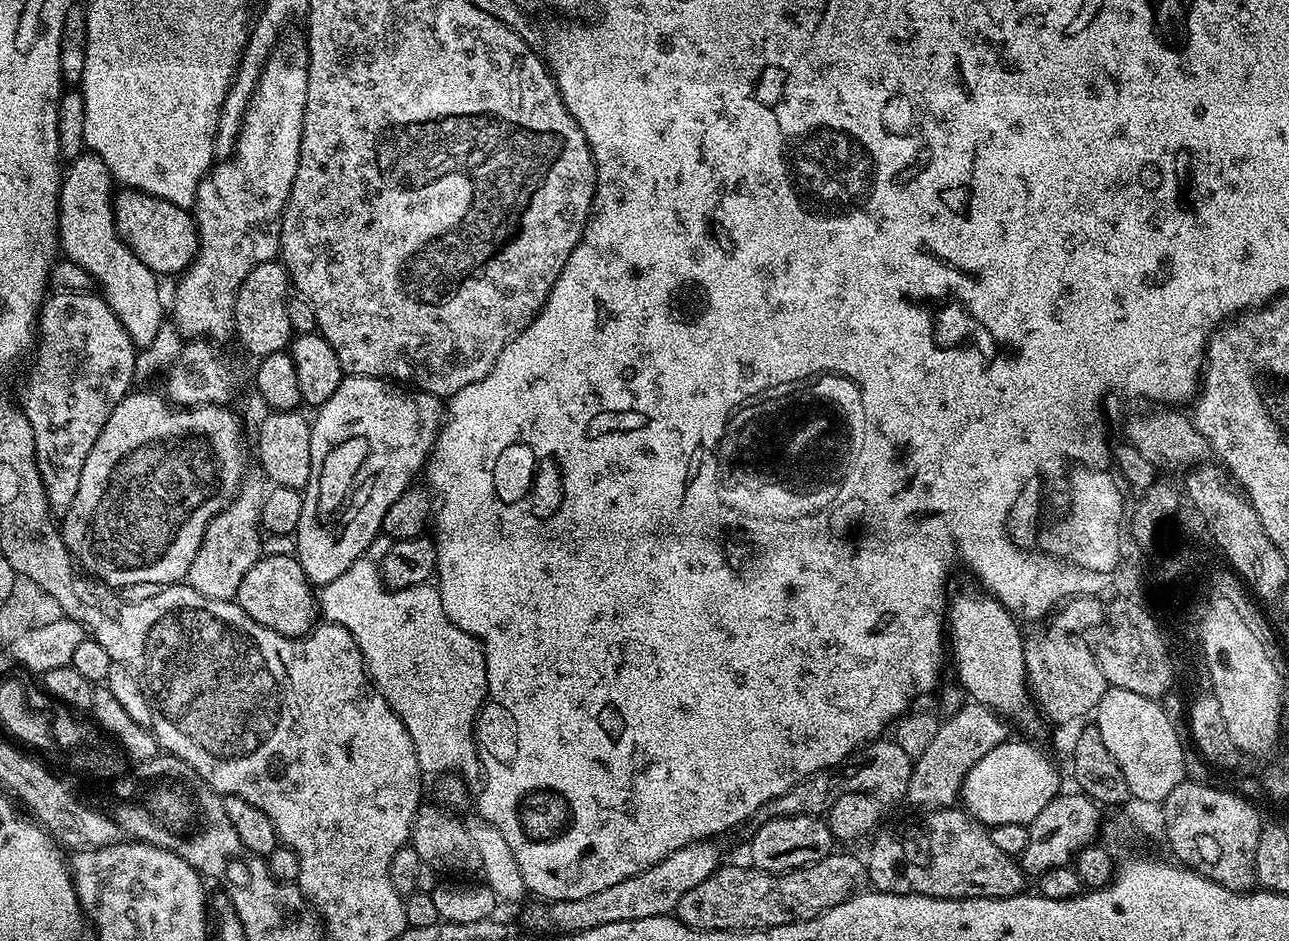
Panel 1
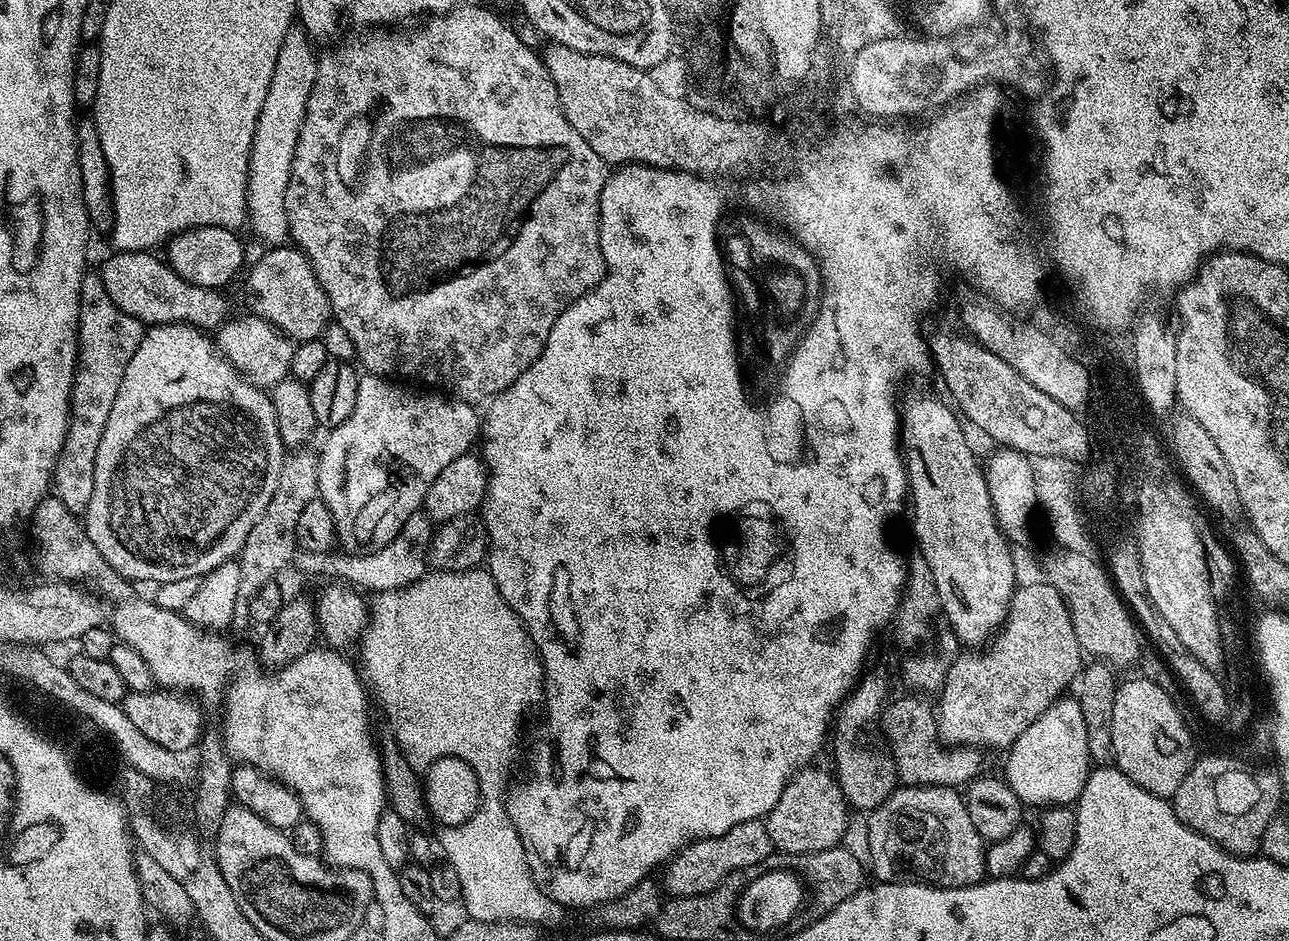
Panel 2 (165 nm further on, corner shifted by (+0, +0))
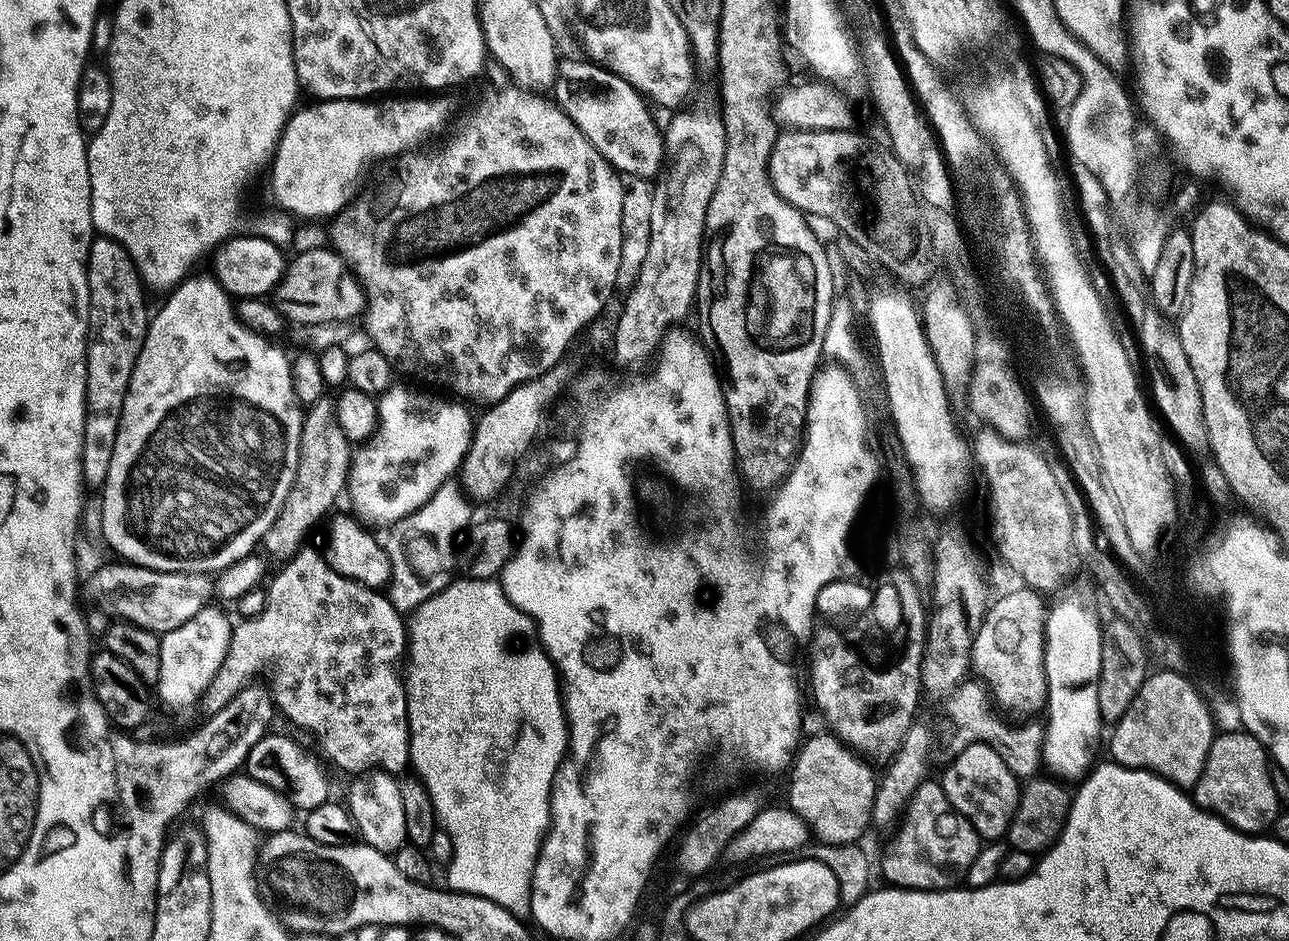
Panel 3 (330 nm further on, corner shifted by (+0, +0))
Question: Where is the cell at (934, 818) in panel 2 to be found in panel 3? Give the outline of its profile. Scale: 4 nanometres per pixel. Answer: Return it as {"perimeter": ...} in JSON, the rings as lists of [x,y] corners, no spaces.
{"perimeter":[[[927,778],[909,801],[906,811],[902,816],[898,829],[900,833],[892,844],[892,856],[884,860],[884,876],[889,885],[897,888],[917,888],[923,892],[938,892],[945,888],[955,888],[967,877],[970,862],[978,858],[982,841],[980,835],[950,806],[946,794],[942,790],[939,779]]]}

